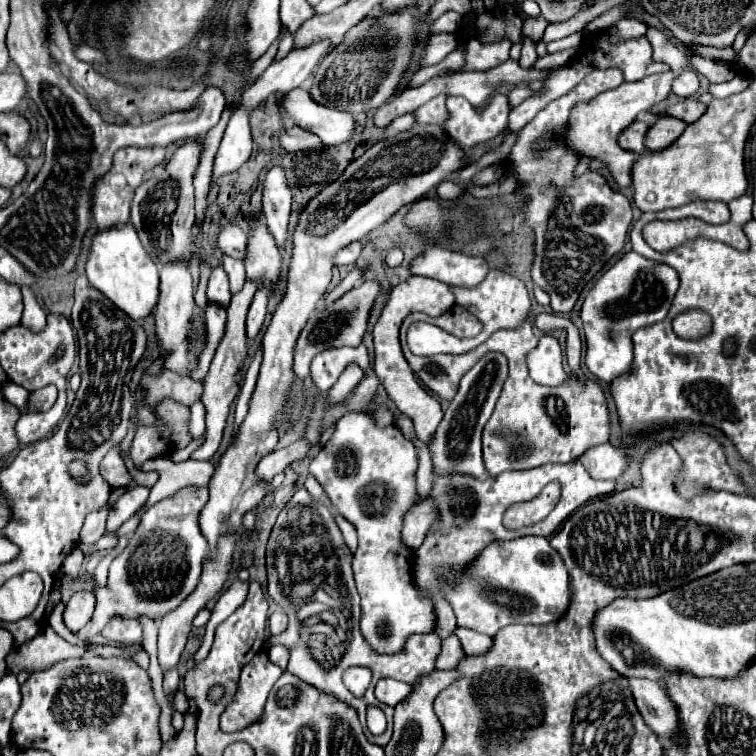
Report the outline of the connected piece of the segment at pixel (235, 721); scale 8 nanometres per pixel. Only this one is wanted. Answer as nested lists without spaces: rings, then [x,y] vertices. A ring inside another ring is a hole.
[[[257,653],[241,671],[239,691],[233,703],[221,715],[221,729],[225,733],[241,731],[249,723],[261,717],[263,705],[267,701],[267,693],[275,685],[275,681],[283,675],[283,669],[269,661],[267,653]]]

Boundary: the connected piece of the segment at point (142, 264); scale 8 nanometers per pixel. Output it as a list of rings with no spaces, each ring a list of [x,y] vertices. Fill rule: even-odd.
[[[131,223],[99,231],[93,237],[85,273],[89,277],[89,283],[101,293],[105,293],[109,301],[113,301],[133,321],[145,319],[155,311],[159,295],[159,271],[151,257],[147,255],[145,247],[141,245],[137,231],[133,229]]]

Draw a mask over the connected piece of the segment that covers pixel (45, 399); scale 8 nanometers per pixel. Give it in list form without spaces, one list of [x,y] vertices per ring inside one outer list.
[[[47,385],[43,389],[37,389],[29,393],[29,407],[23,413],[35,413],[35,411],[49,411],[57,399],[57,387]]]

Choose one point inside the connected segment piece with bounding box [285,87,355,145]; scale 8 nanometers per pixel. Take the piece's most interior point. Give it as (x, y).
(335, 127)

